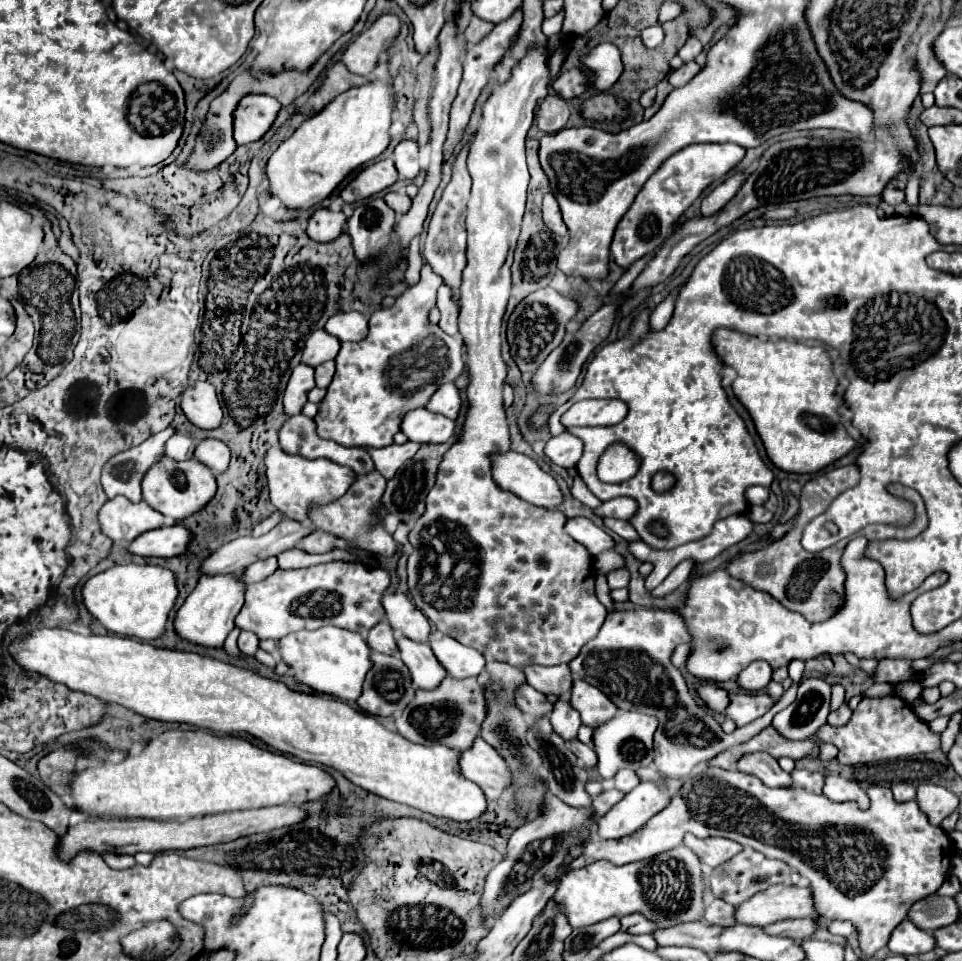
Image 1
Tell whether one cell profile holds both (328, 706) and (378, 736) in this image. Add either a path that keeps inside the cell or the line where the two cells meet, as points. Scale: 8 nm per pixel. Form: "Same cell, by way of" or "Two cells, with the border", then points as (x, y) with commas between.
Same cell, by way of (350, 737), (369, 734)

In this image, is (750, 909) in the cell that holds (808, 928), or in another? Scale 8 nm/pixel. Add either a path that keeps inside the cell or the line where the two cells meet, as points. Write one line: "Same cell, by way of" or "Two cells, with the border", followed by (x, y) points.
Two cells, with the border (762, 927), (768, 926), (773, 922), (778, 922), (779, 920), (786, 920), (791, 918), (807, 917), (813, 919)

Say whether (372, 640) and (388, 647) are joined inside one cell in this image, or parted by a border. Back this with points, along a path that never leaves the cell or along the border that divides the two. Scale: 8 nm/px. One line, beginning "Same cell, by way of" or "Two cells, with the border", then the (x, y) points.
Same cell, by way of (380, 640)

